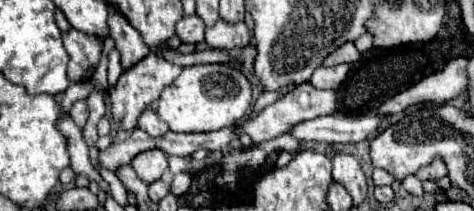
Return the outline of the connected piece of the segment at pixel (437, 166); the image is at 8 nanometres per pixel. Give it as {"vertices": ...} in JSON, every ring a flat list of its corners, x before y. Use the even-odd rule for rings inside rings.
{"vertices":[[436,158,436,160,432,160,428,166,424,166,424,168,420,168,418,172,416,172,416,176,420,178,420,180,438,180,438,178,444,178,448,174,448,168,446,168,446,164,444,164,444,160,440,160,440,158]]}

